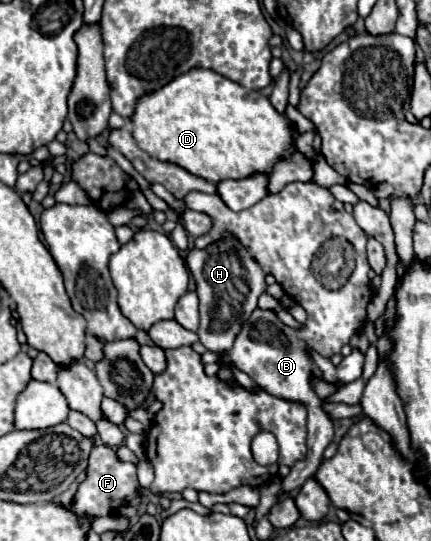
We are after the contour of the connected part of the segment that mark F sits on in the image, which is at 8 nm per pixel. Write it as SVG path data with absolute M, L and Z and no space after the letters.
M94 445L89 456L89 468L87 468L87 478L81 482L81 486L77 488L75 496L73 496L73 508L77 514L87 514L87 516L109 516L115 514L117 508L123 502L129 502L121 514L125 518L131 518L137 508L141 498L135 494L135 490L139 488L137 482L137 466L133 462L119 462L115 450L107 445Z

